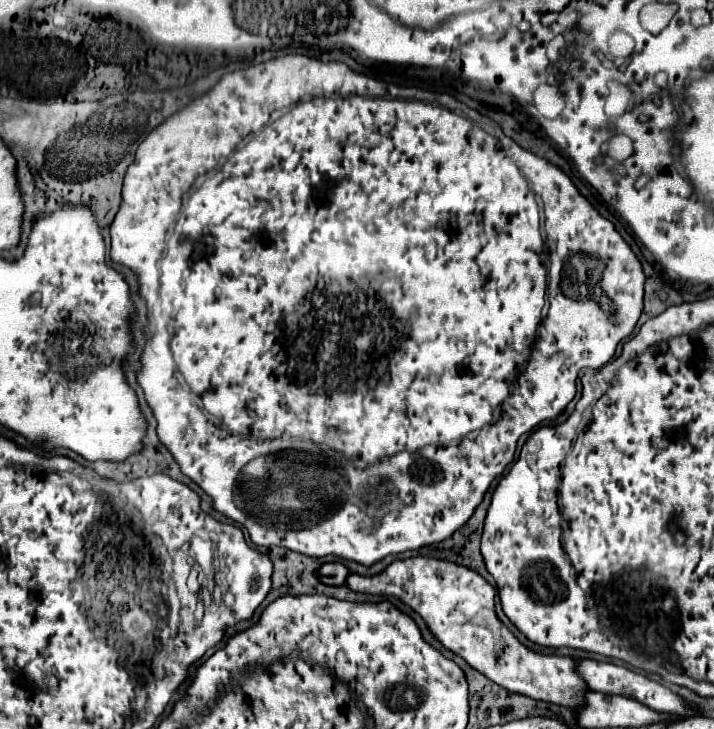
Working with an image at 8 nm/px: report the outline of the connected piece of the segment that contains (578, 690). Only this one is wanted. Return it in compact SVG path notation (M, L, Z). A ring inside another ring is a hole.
M415 556L407 560L395 560L375 576L349 574L347 586L355 592L395 596L401 602L409 604L415 612L421 614L431 632L447 650L465 658L475 670L509 692L559 706L585 704L589 686L579 674L577 662L569 656L537 654L523 646L495 614L495 588L471 568L447 560ZM495 628L505 640L505 650L501 654L495 654Z

